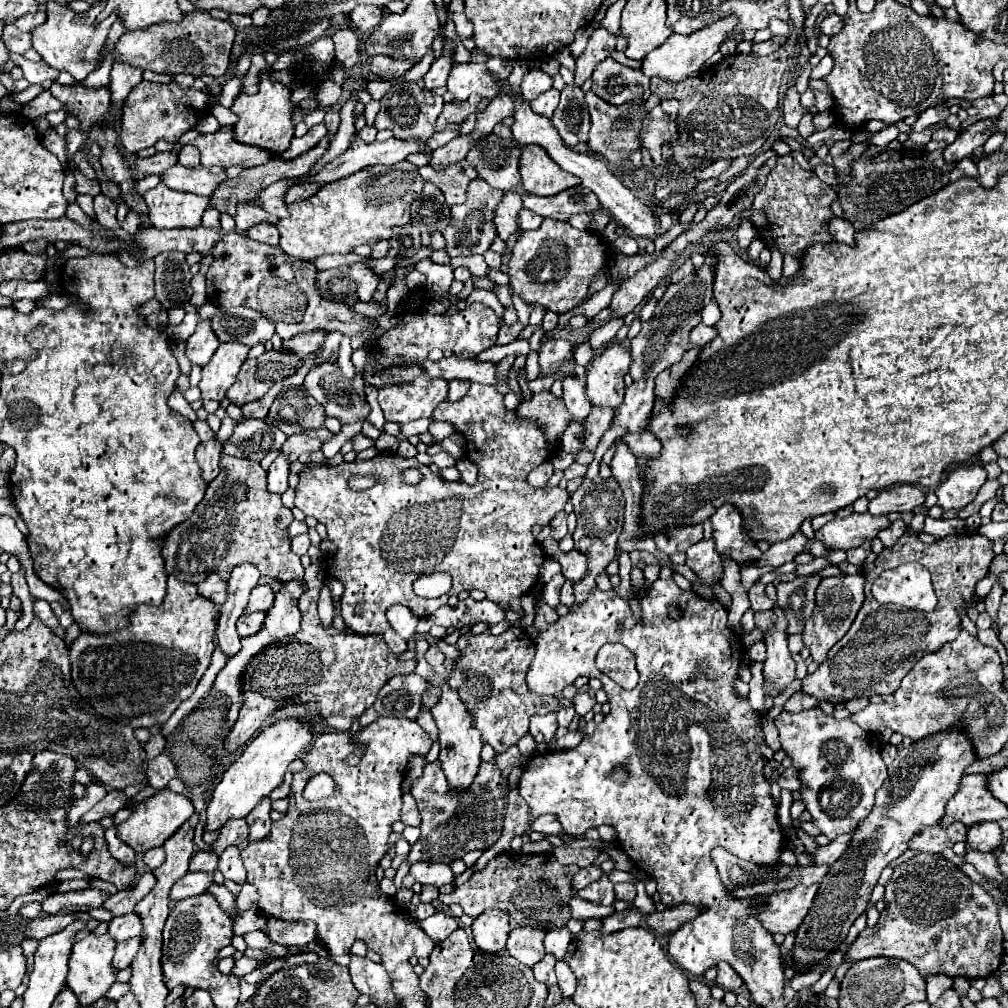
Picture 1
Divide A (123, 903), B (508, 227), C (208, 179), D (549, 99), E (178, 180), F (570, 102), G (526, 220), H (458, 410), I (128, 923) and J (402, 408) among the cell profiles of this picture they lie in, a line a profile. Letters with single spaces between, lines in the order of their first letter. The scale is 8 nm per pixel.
A
B
C E
D
F
G
H
I
J

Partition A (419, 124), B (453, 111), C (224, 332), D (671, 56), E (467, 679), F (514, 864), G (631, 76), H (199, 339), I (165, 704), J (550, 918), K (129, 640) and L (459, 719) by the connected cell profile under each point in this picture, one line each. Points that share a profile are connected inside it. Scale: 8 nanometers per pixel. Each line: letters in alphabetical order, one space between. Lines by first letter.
A
B
C
D
E
F J
G
H
I K
L

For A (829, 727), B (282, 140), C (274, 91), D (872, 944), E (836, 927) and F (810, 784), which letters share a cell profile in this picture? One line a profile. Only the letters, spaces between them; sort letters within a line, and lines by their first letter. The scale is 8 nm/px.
A F
B C
D
E

